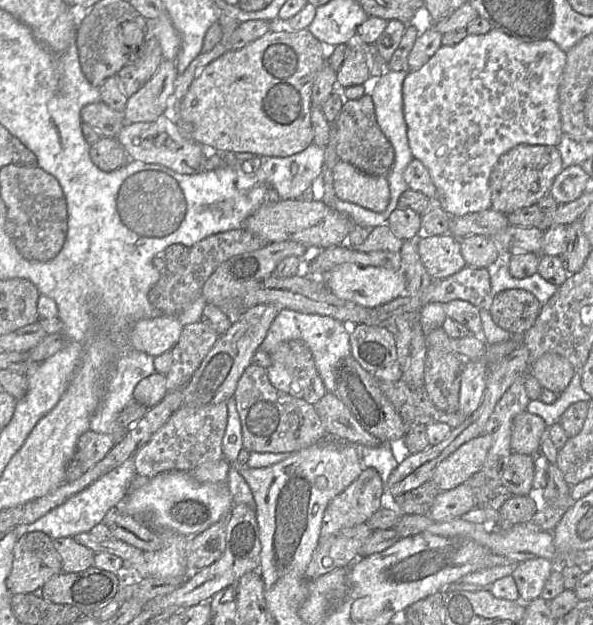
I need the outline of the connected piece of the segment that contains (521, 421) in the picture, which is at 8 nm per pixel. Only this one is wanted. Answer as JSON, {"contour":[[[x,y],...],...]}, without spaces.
{"contour":[[[527,410],[518,414],[512,424],[511,448],[513,452],[533,455],[539,451],[541,436],[548,426],[545,421]]]}

